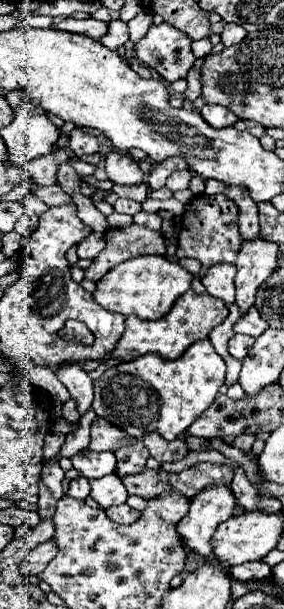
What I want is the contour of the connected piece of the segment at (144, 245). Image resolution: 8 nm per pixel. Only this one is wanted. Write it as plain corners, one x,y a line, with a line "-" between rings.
130,225
126,229
108,229
106,247
84,271
86,279
100,281
118,263
138,255
164,255
164,237
148,227

